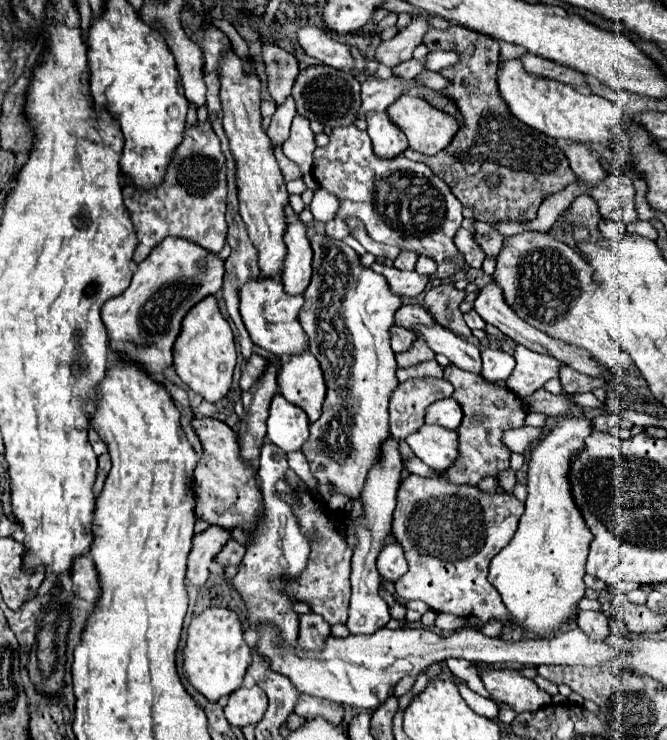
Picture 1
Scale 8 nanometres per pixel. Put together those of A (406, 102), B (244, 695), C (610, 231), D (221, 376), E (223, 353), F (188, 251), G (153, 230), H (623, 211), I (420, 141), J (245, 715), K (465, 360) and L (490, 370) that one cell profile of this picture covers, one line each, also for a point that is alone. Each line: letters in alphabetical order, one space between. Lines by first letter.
A I
B J
C
D E
F
G
H
K
L

